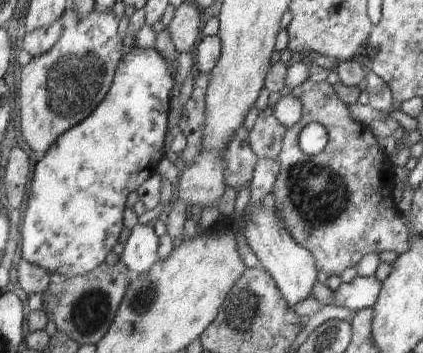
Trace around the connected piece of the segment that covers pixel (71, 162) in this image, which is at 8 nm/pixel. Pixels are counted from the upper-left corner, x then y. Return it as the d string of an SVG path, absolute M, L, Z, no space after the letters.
M131 47L120 60L104 100L85 118L57 138L34 166L28 205L21 226L22 259L41 266L49 274L83 275L105 262L123 229L122 212L130 192L157 171L166 160L164 135L173 108L172 88L178 62L166 60L155 48Z

